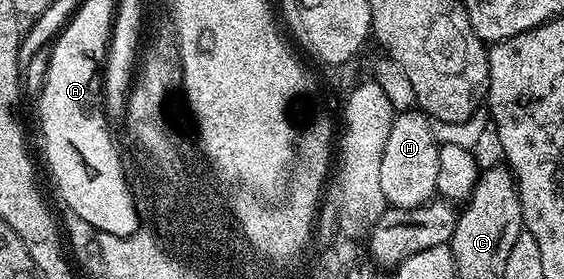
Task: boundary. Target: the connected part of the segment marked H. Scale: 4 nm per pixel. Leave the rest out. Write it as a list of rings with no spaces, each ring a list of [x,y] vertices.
[[[414,107],[398,112],[389,129],[381,157],[380,184],[388,206],[410,209],[425,205],[437,193],[440,146],[430,118]]]

